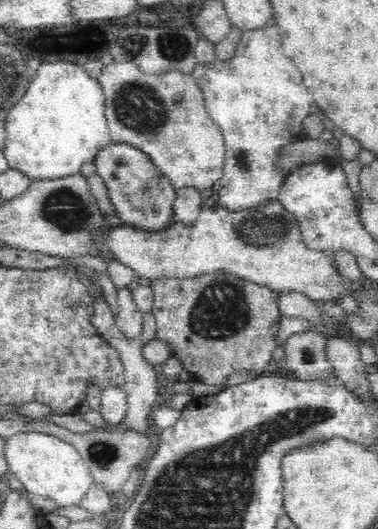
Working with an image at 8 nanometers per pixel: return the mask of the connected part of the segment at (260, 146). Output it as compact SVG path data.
M272 23L270 25L266 25L266 27L262 27L262 29L243 31L240 43L238 43L236 53L232 59L228 61L216 61L216 63L212 63L212 65L197 64L192 76L194 76L194 79L198 82L198 86L204 90L204 98L206 98L208 114L210 114L210 118L212 118L217 125L220 125L224 135L224 141L226 142L224 175L222 175L222 179L220 179L220 183L222 183L223 186L219 190L219 206L236 213L236 211L246 211L256 208L258 205L268 202L269 200L276 200L279 195L280 187L282 187L284 183L284 179L279 175L279 173L277 173L277 171L275 171L274 160L277 158L281 147L284 147L287 143L298 141L304 137L302 121L304 121L308 115L319 111L316 100L314 100L312 93L310 93L308 86L305 84L302 72L296 68L294 63L292 63L292 60L290 60L289 57L286 57L284 52L282 52L282 38L280 37L280 32L278 31L276 24Z

